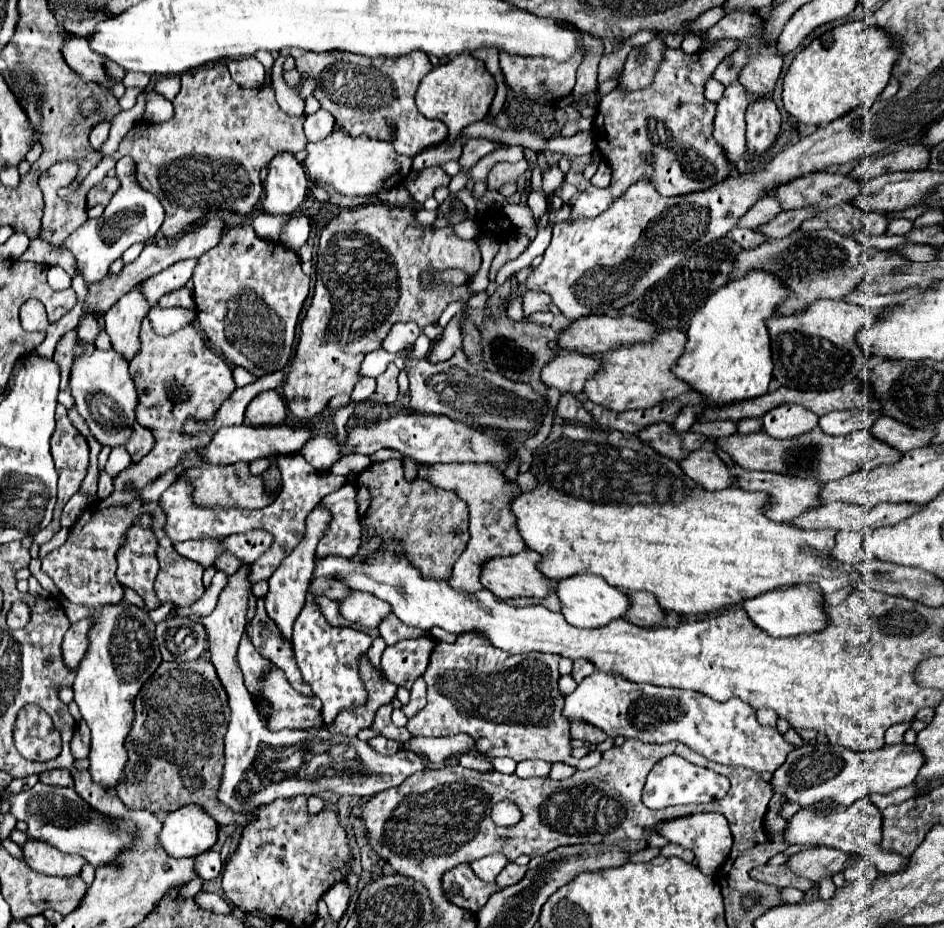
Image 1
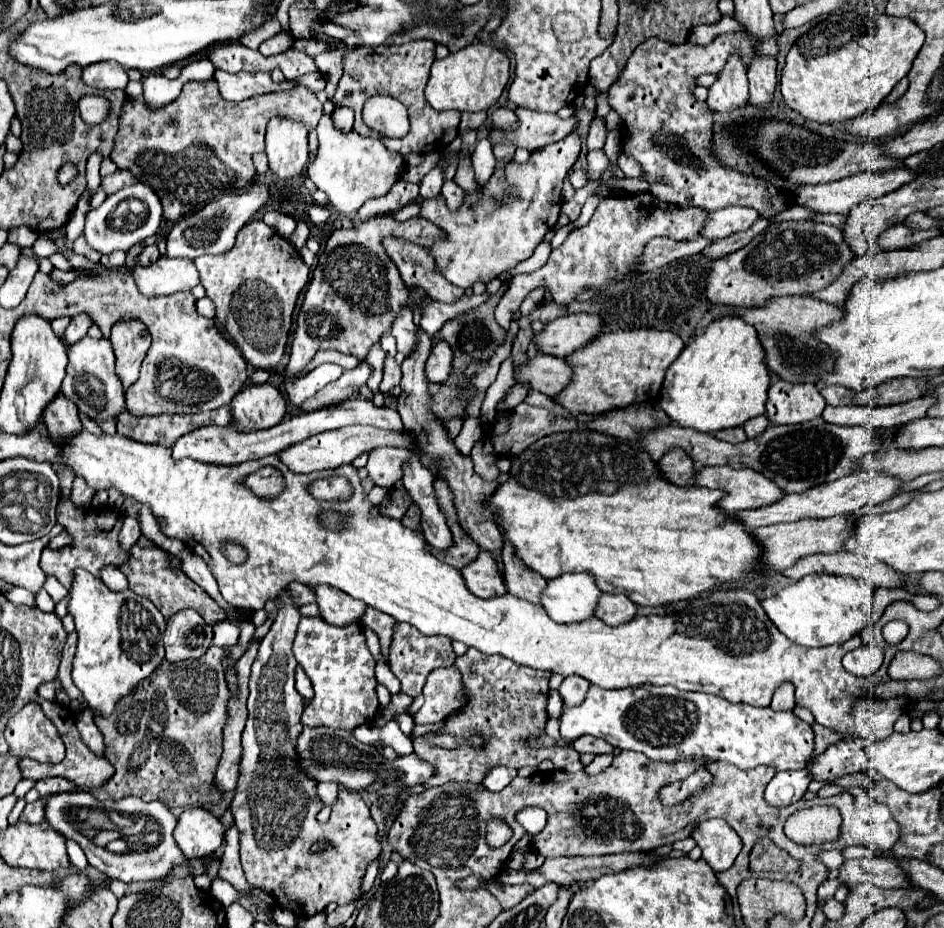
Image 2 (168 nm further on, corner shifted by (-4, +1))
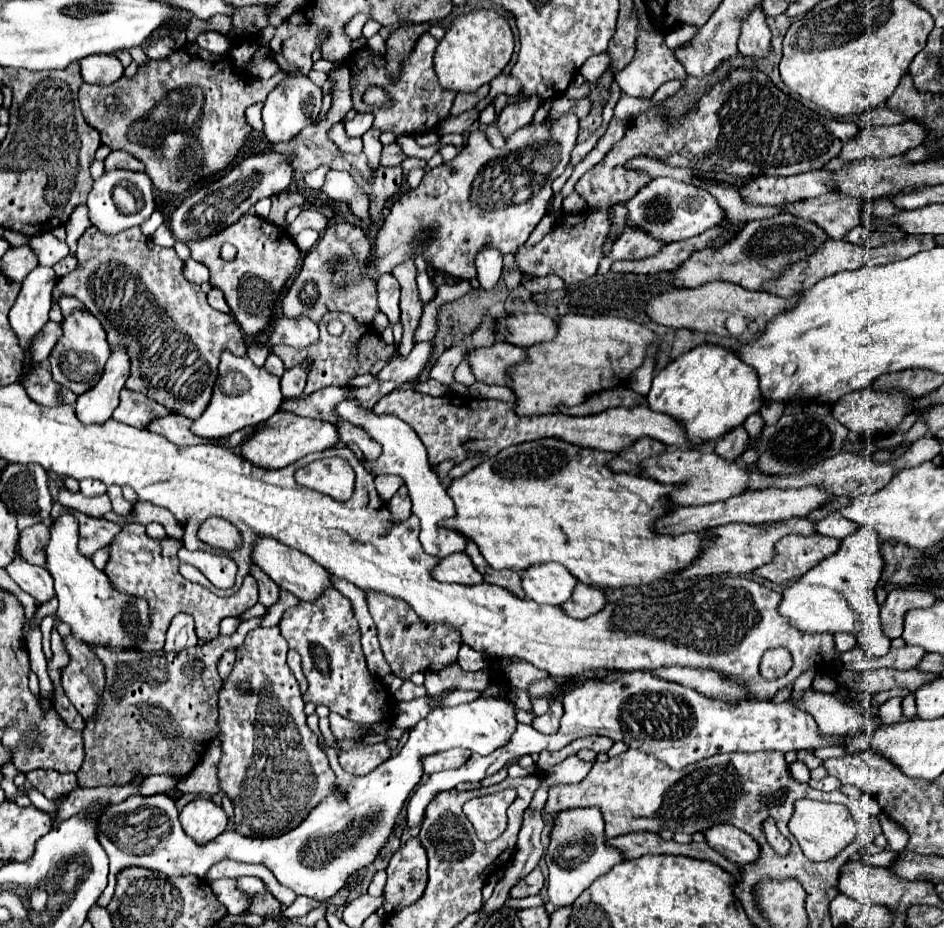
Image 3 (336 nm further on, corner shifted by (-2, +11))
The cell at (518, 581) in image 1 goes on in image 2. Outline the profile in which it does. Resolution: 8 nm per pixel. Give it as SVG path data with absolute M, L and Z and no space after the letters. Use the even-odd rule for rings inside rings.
M480 552L478 558L468 566L464 566L460 572L468 590L472 590L472 594L476 594L478 598L492 598L506 594L504 578L498 574L496 562L488 552Z

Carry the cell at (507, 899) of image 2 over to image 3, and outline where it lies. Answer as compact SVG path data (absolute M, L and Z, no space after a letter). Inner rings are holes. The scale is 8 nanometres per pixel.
M540 868L532 870L526 878L522 878L518 884L512 886L510 890L510 898L524 898L524 896L536 896L544 886L544 876L540 872Z

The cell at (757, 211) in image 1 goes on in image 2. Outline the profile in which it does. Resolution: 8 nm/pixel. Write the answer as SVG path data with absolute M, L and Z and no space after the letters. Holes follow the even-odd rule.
M728 206L728 208L720 208L720 210L712 210L706 216L704 226L700 228L700 236L708 238L708 240L718 240L718 238L726 238L732 232L742 232L748 230L754 220L760 218L756 210L752 208L736 208L736 206Z

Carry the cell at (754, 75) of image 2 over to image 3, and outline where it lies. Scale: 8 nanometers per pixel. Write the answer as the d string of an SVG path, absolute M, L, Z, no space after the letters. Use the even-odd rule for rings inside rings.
M754 8L754 14L748 16L746 24L742 24L742 32L738 38L738 50L744 58L762 60L770 54L772 48L772 32L766 24L766 16L762 8Z

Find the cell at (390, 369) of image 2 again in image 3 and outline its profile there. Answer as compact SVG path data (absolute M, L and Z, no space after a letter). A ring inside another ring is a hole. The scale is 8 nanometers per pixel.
M328 312L322 318L320 324L320 342L314 344L314 348L304 348L304 350L296 350L290 346L274 346L272 352L282 360L286 368L294 368L300 362L310 362L308 368L308 382L304 388L304 394L312 394L318 388L326 388L326 386L349 387L348 382L356 375L368 374L373 363L377 360L394 360L396 358L396 346L388 346L380 340L380 336L374 330L358 330L358 324L354 324L352 316L346 316L344 312ZM330 320L340 320L344 324L344 332L340 336L332 336L328 334L326 326Z

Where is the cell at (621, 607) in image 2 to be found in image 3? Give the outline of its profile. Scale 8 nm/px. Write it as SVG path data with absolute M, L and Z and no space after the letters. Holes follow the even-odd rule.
M578 582L576 590L574 590L574 596L566 604L562 604L562 608L566 612L570 612L570 616L588 618L588 616L596 614L598 610L602 610L606 604L608 604L606 594L600 588Z

